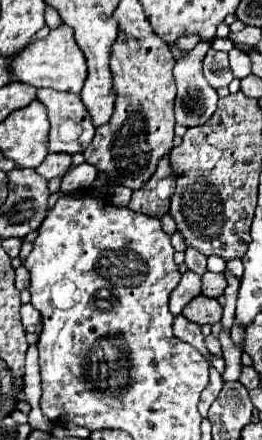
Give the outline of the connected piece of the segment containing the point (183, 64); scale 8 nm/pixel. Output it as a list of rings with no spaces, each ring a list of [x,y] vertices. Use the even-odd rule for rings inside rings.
[[[203,40],[191,50],[191,54],[179,60],[173,68],[177,82],[175,98],[175,120],[179,126],[201,126],[205,124],[217,108],[217,92],[209,86],[201,72],[201,60],[211,48],[209,40]]]

